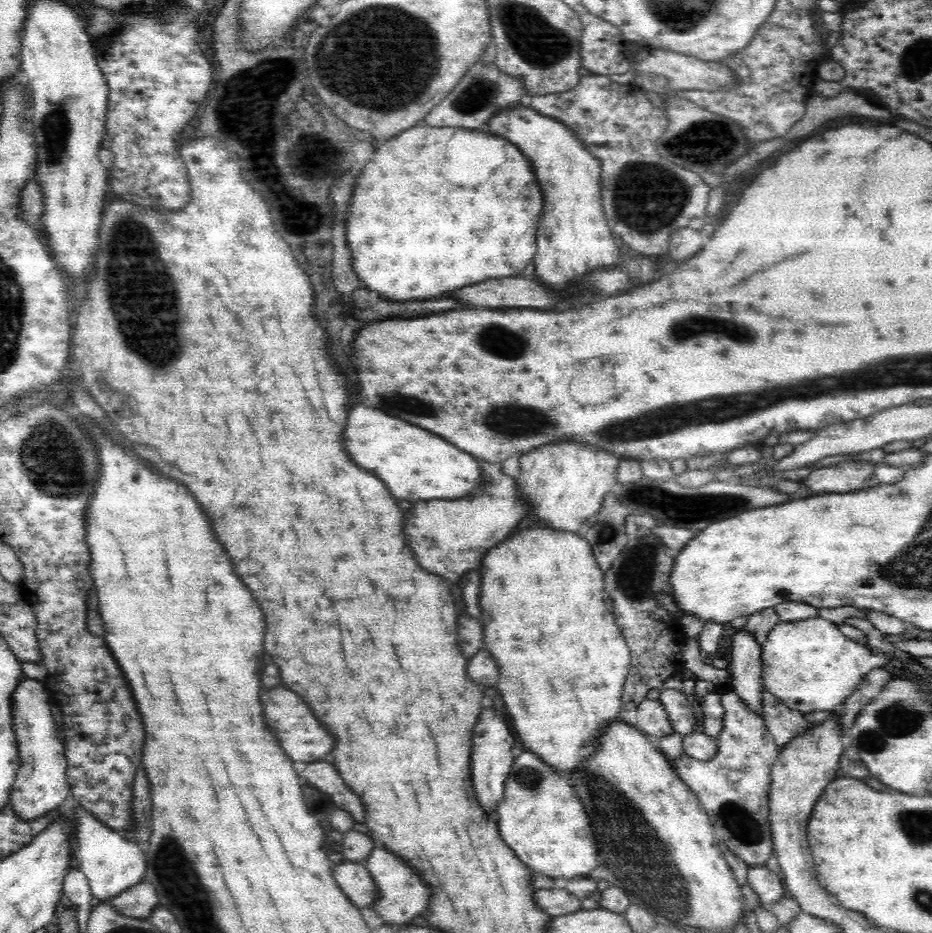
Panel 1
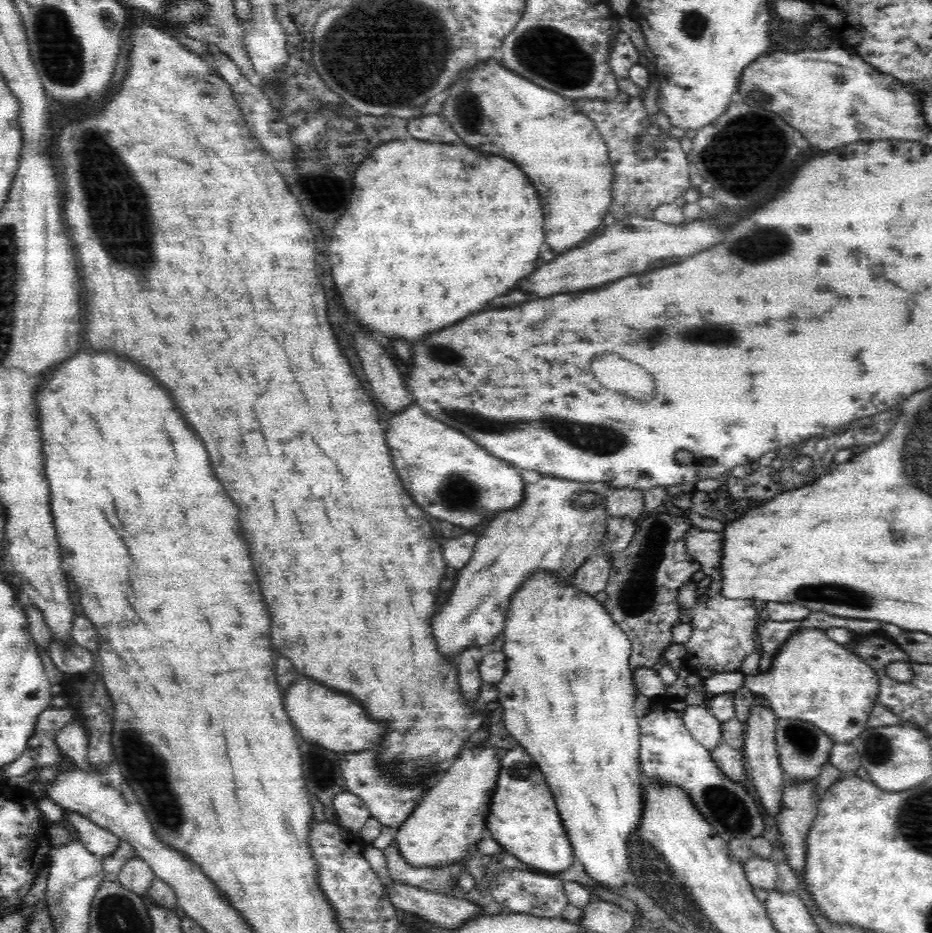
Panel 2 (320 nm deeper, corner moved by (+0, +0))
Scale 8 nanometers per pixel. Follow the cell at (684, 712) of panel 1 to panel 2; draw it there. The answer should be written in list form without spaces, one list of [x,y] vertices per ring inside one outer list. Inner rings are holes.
[[[687,704],[681,714],[681,720],[688,732],[710,752],[724,742],[721,733],[721,722],[704,705]]]

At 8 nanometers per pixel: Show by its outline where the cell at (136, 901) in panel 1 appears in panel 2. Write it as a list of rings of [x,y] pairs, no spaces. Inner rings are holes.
[[[136,856],[130,858],[120,869],[118,882],[128,889],[129,893],[140,896],[146,894],[156,876],[150,865]]]

